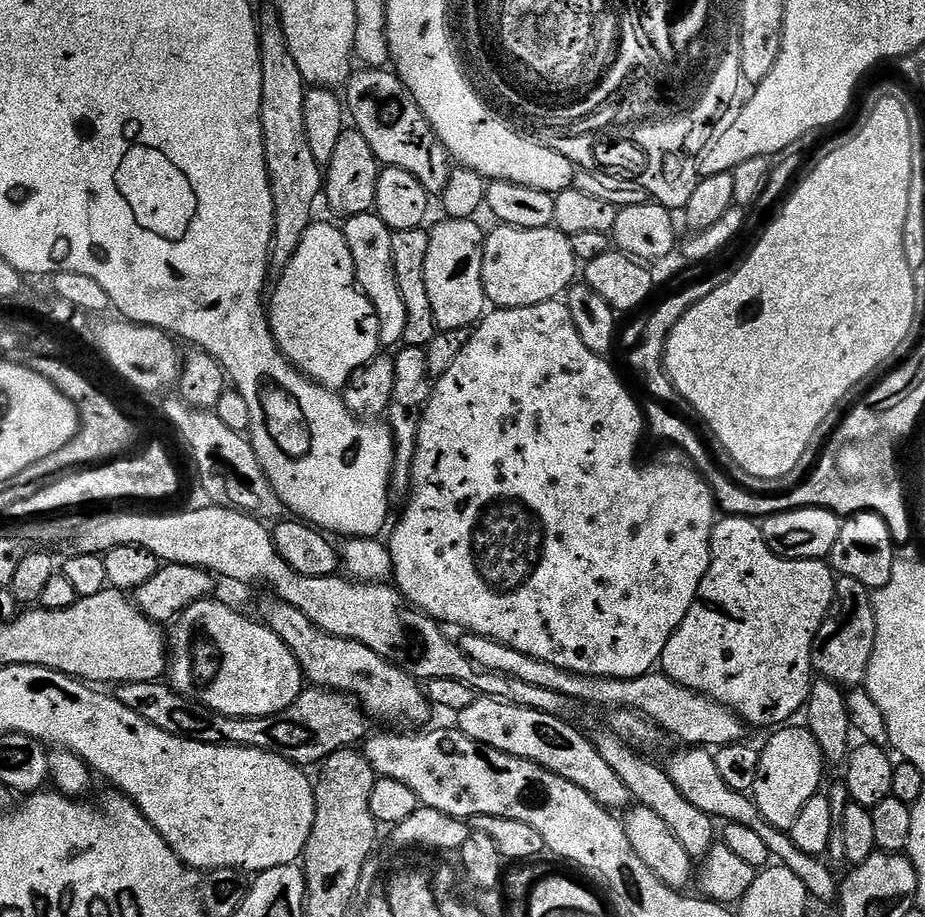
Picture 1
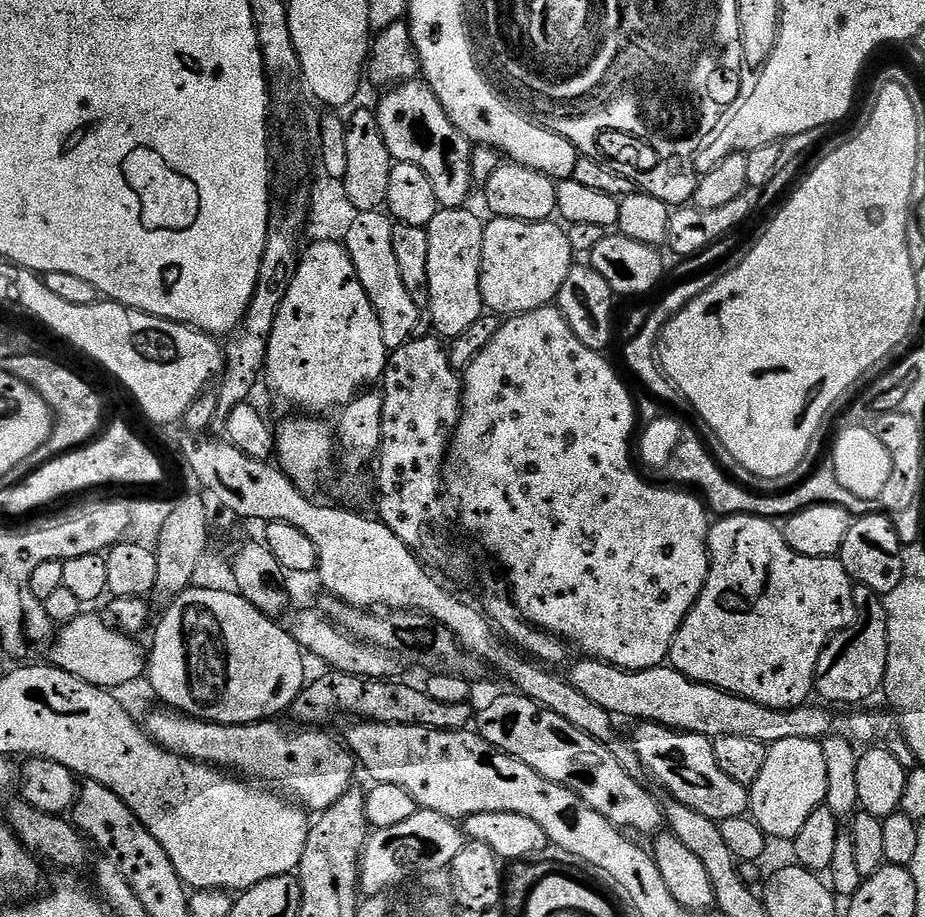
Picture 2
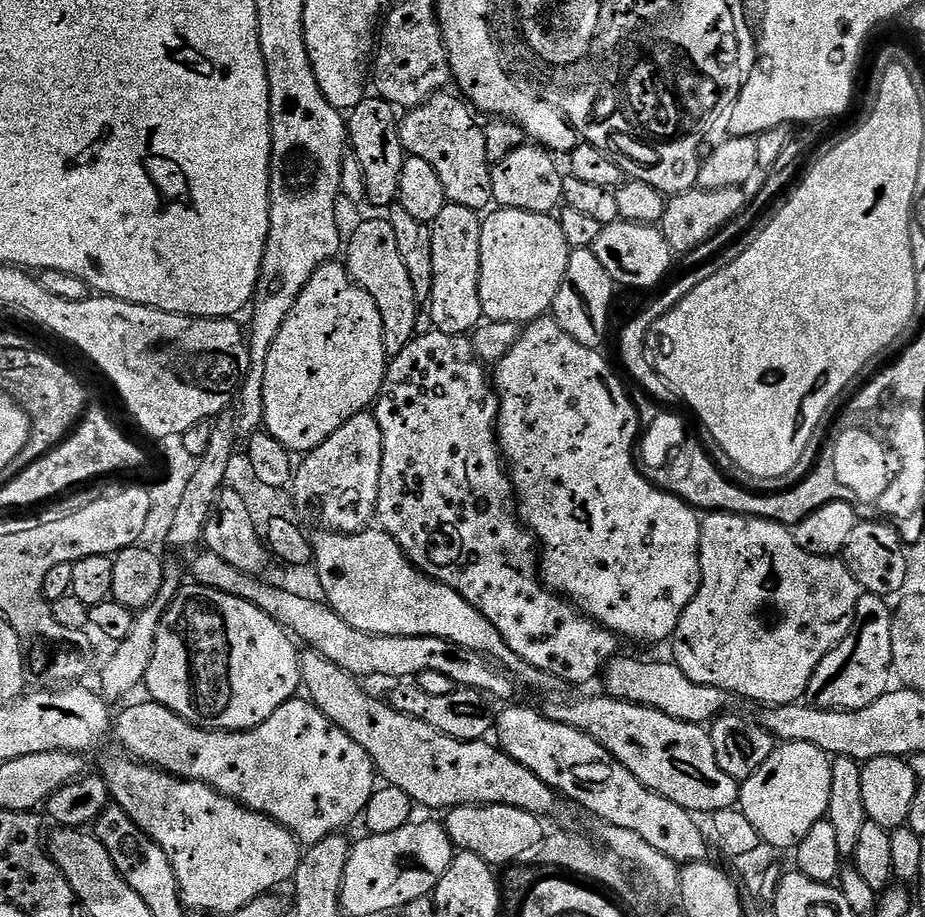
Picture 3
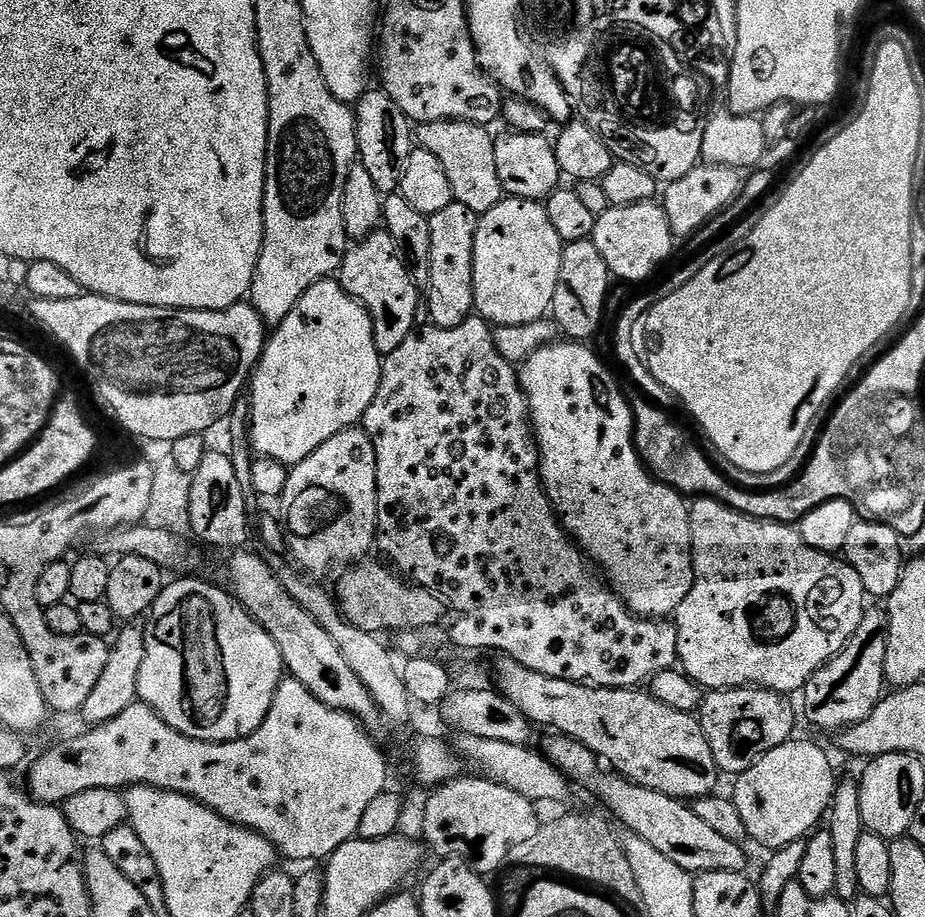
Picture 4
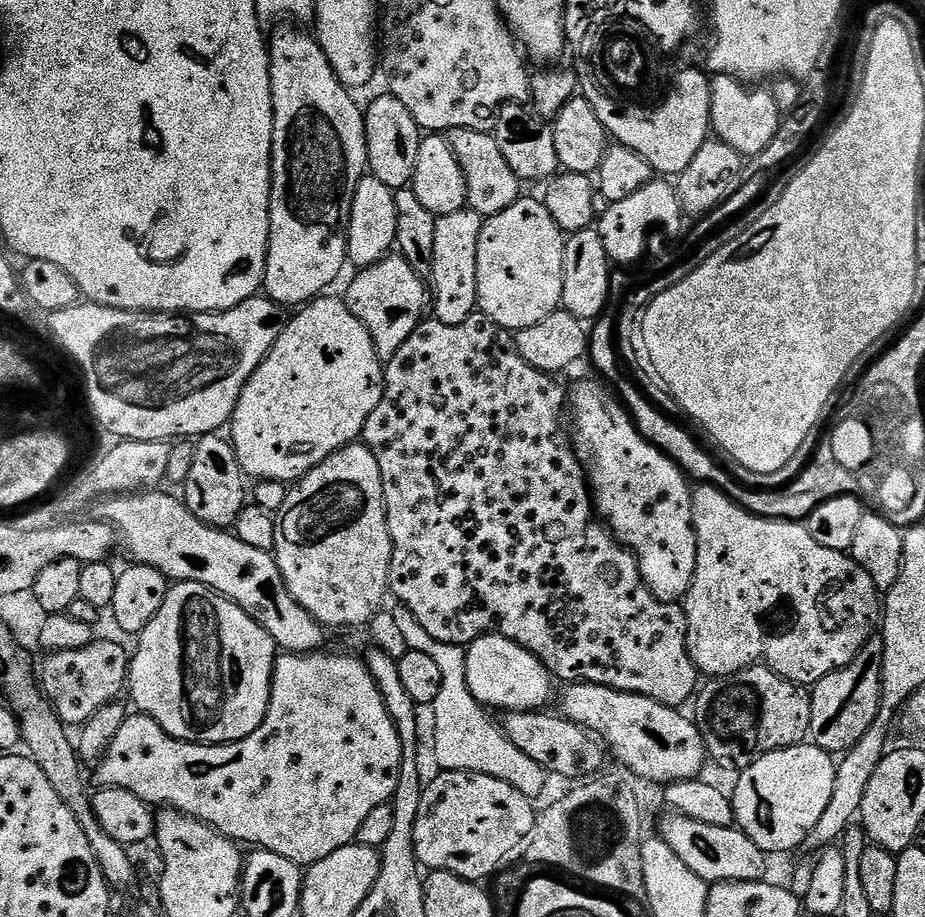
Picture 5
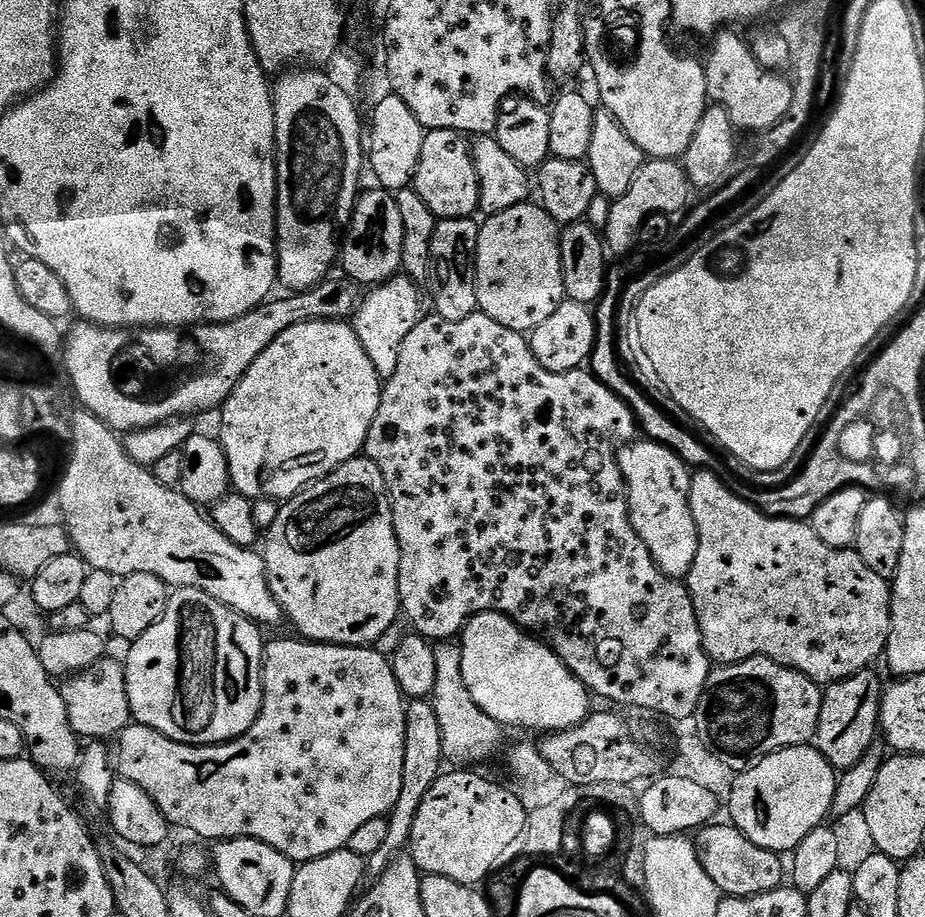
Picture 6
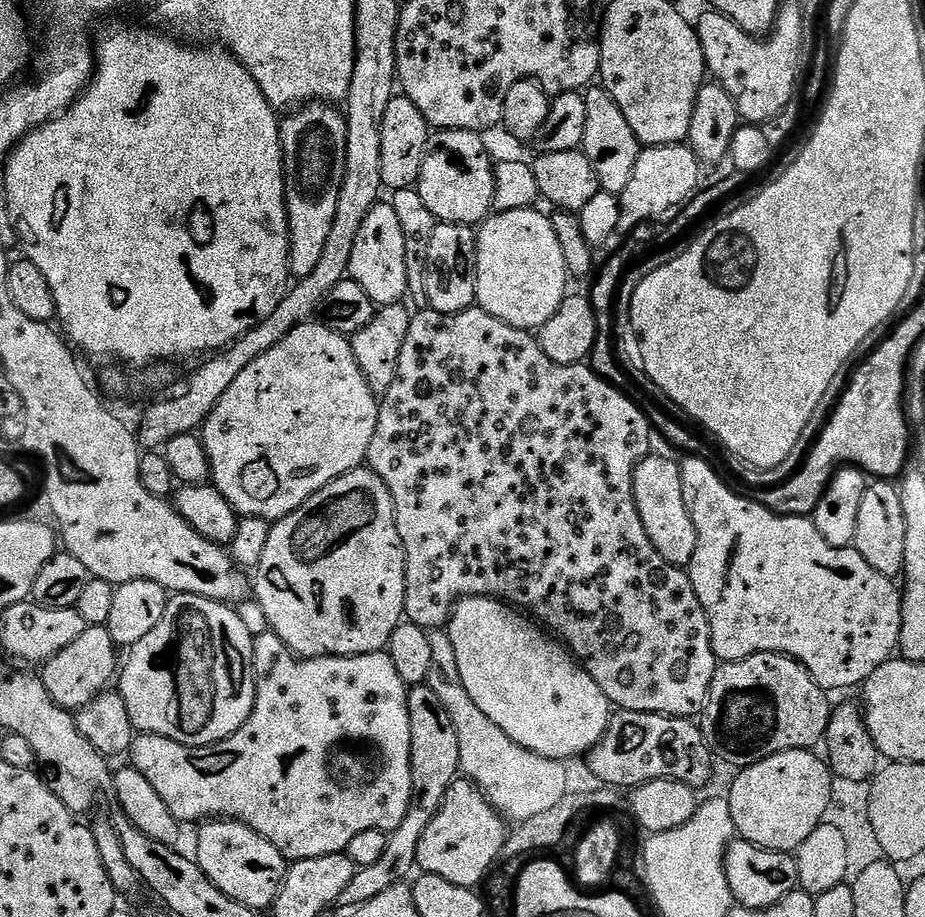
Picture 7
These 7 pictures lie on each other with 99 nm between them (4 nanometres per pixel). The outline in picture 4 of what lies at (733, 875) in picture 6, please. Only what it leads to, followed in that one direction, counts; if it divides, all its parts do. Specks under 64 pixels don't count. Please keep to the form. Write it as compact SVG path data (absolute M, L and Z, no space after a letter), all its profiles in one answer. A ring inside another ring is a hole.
M559 734L553 735L551 738L553 740L542 749L543 755L549 763L561 775L567 776L573 785L585 784L605 804L603 807L610 813L612 820L613 818L621 820L628 827L627 831L631 835L650 842L650 846L654 846L654 850L659 850L662 854L666 854L666 858L670 858L670 862L674 862L677 866L682 866L682 870L693 874L701 872L744 872L747 869L748 856L743 852L745 849L741 845L730 842L730 838L716 833L710 825L701 822L698 819L698 814L694 814L692 807L685 801L638 786L632 783L631 780L625 780L619 774L607 776L606 773L600 772L600 768L602 769L601 761L586 746L582 746L582 742L571 740L568 736Z

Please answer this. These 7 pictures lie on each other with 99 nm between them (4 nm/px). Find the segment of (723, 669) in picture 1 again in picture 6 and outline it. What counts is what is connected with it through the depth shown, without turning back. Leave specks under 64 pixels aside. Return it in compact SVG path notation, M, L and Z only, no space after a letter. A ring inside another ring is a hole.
M696 470L692 472L690 482L690 514L694 514L694 522L698 530L698 554L694 558L694 566L686 577L688 592L694 602L694 610L698 614L698 626L702 634L704 648L708 651L709 661L717 665L737 664L755 656L765 656L787 668L798 670L821 686L837 684L840 680L850 678L854 674L871 669L872 663L885 655L887 640L890 638L892 585L883 580L852 548L835 548L826 546L818 534L814 534L811 523L803 520L786 520L764 515L755 503L735 496L712 470Z

